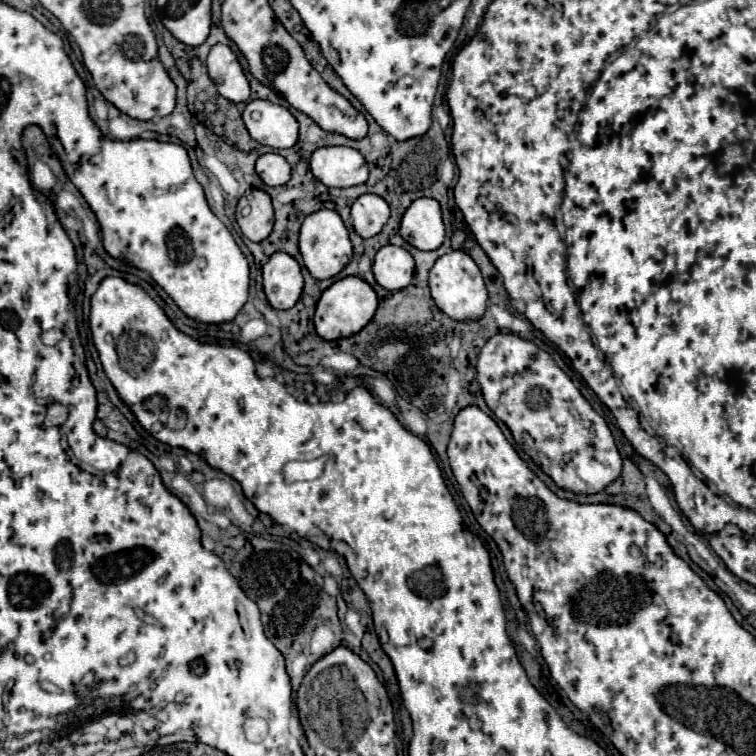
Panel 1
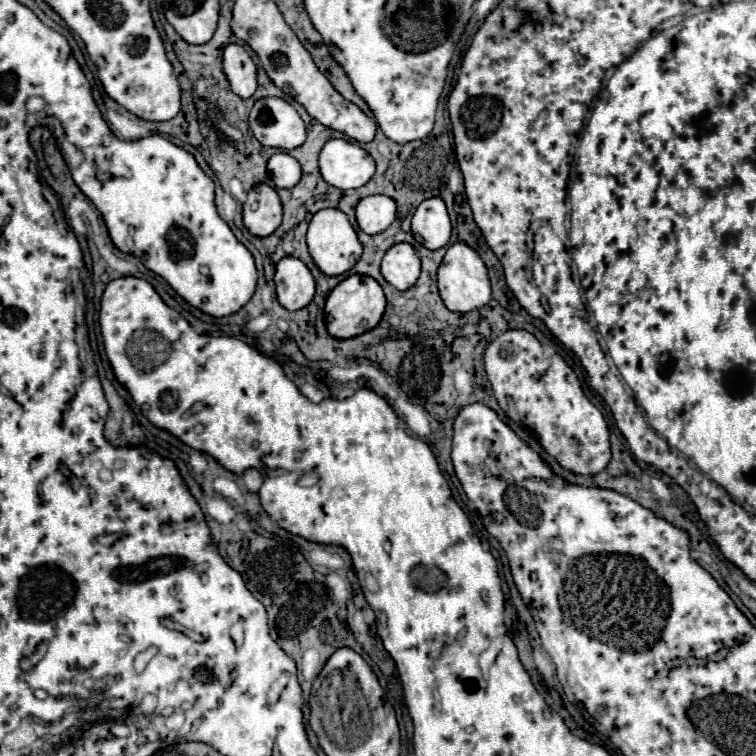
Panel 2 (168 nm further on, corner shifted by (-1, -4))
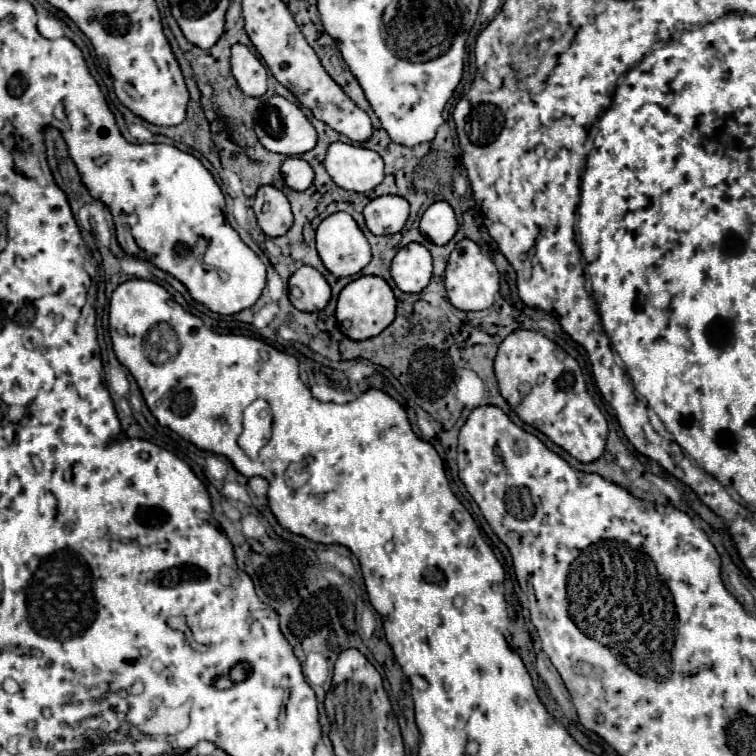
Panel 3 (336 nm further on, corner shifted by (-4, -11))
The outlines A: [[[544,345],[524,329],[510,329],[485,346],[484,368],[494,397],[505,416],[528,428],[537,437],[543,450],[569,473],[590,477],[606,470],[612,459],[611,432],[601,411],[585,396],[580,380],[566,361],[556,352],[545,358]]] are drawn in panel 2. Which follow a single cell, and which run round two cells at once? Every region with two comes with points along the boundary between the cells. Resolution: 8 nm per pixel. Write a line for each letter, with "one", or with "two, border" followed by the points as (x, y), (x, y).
A: one

